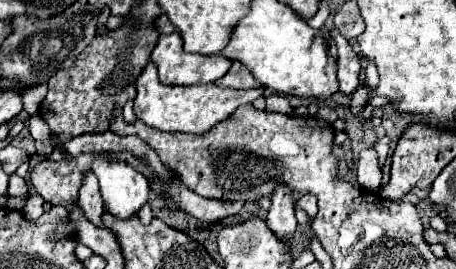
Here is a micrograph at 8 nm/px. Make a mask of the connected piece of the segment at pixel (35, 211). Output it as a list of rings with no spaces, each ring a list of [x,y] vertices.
[[[38,194],[30,196],[28,202],[26,202],[26,206],[24,206],[24,210],[22,210],[24,218],[26,218],[26,220],[38,220],[38,218],[42,216],[42,212],[44,212],[44,210],[42,210],[42,204],[44,204],[42,196],[38,196]]]

